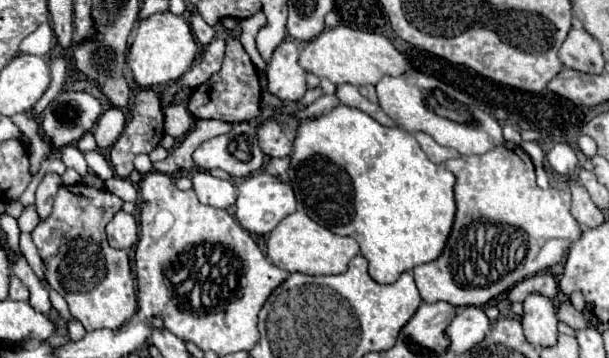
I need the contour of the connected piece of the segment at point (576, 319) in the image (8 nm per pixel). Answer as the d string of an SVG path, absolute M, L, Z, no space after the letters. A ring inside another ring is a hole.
M563 302L563 304L559 306L557 316L559 316L559 320L563 320L565 324L569 324L569 326L575 328L575 330L581 330L581 328L587 328L587 326L589 326L589 320L585 318L585 314L579 312L579 310L575 310L569 302Z

